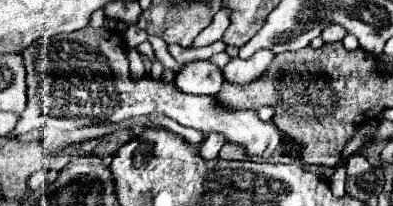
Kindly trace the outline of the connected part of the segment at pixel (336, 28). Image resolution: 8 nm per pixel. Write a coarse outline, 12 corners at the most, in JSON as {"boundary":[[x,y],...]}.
{"boundary":[[329,23],[321,35],[323,43],[341,41],[345,29],[341,25]]}

